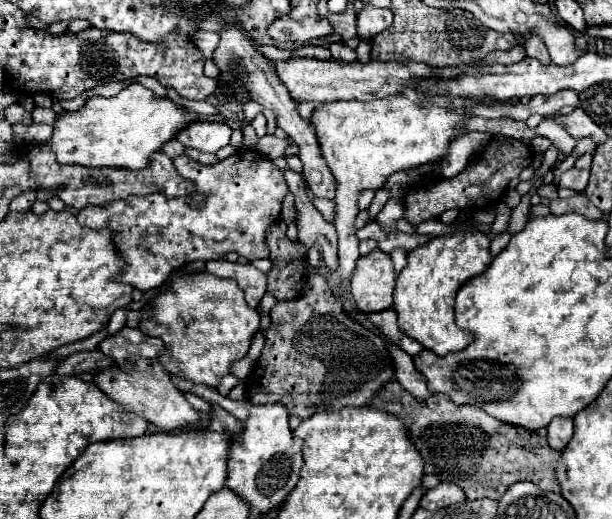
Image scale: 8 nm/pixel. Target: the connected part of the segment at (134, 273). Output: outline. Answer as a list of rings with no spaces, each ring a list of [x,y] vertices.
[[[237,150],[233,156],[217,164],[203,166],[181,154],[173,158],[173,166],[179,176],[189,178],[197,184],[197,192],[207,196],[205,206],[201,210],[193,210],[187,198],[171,200],[165,194],[155,192],[149,196],[129,196],[125,200],[109,202],[107,206],[89,206],[77,214],[77,220],[89,226],[91,230],[109,228],[113,232],[113,246],[125,260],[125,268],[115,278],[117,282],[131,284],[141,292],[149,292],[153,288],[159,288],[173,270],[183,268],[193,260],[221,260],[227,252],[237,252],[239,256],[243,254],[243,258],[247,258],[249,262],[257,258],[269,258],[269,248],[265,246],[265,230],[269,230],[269,226],[279,220],[281,202],[289,192],[283,172],[275,168],[275,164],[269,158],[255,150]]]

